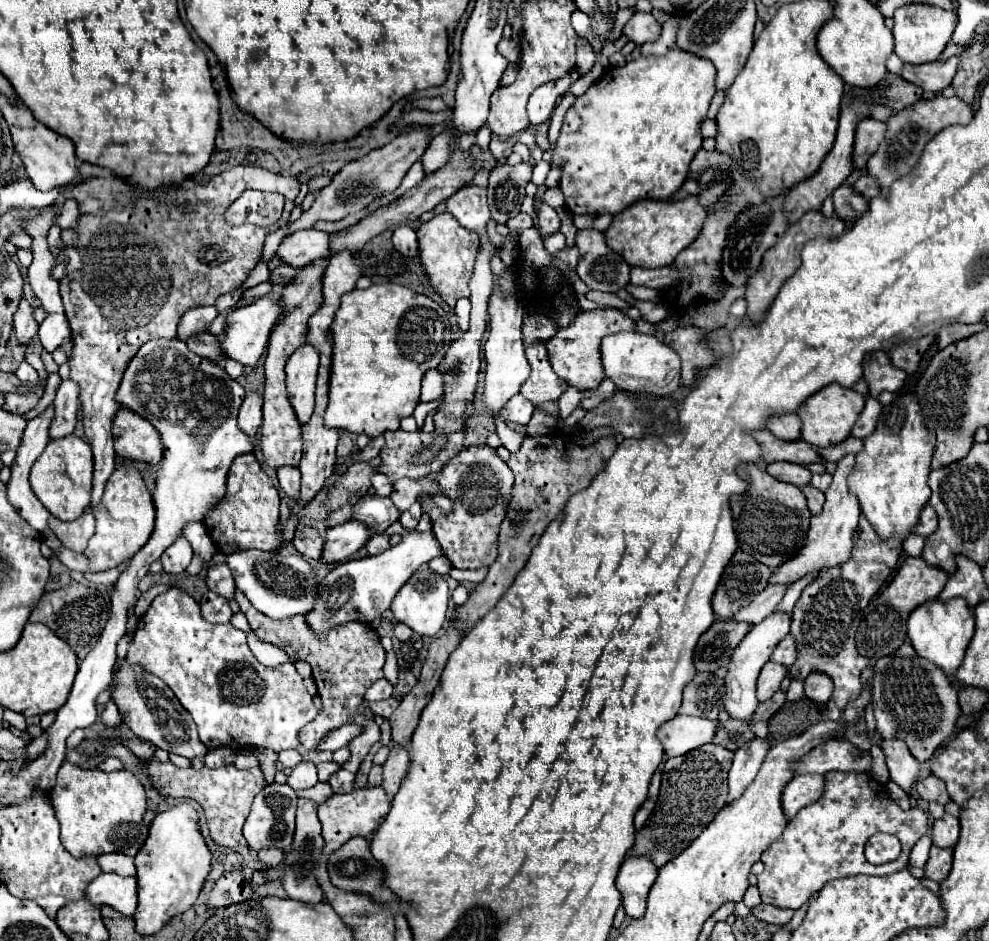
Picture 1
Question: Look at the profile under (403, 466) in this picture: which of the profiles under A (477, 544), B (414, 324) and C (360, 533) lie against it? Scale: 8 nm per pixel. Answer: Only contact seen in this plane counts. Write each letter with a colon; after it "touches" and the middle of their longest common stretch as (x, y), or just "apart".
A: touches (434, 471)
B: touches (391, 430)
C: apart

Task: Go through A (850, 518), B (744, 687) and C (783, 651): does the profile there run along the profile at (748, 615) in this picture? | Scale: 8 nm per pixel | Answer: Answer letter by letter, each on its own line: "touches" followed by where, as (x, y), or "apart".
A: touches (778, 584)
B: touches (764, 619)
C: apart

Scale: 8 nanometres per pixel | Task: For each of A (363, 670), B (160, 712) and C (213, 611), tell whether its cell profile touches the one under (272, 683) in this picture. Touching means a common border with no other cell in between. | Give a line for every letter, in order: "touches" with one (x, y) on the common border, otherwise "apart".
A: touches (304, 726)
B: touches (175, 695)
C: touches (207, 620)

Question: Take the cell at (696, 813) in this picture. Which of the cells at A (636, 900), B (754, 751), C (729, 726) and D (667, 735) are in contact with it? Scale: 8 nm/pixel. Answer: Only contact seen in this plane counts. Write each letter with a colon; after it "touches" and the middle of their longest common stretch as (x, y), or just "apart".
A: touches (647, 857)
B: touches (727, 777)
C: touches (722, 746)
D: touches (690, 751)

